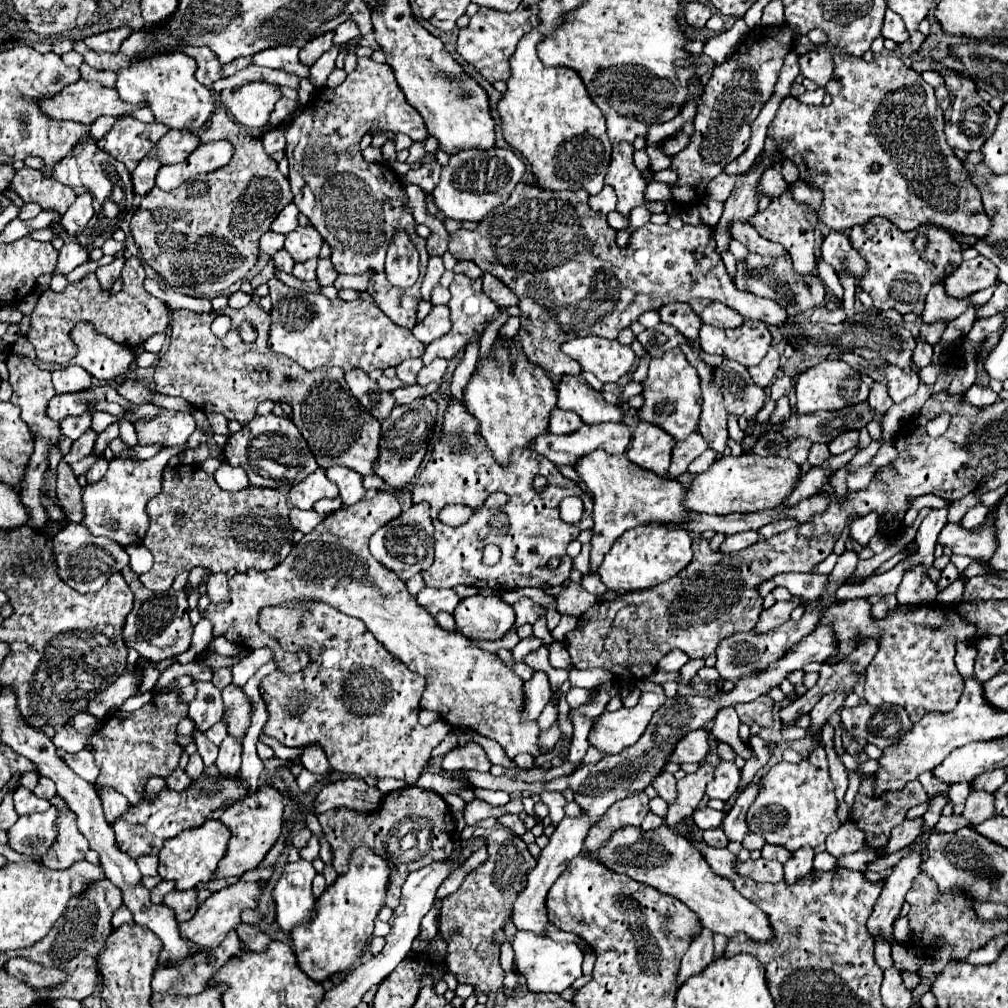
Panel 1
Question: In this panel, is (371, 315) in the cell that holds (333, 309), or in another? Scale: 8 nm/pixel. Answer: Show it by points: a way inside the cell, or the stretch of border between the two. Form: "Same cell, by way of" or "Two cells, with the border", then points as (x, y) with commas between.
Same cell, by way of (352, 310)

